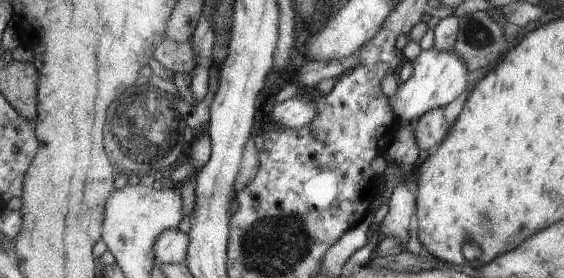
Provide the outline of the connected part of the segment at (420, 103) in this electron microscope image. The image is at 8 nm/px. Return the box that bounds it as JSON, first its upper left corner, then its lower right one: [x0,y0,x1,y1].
[390,47,469,126]

